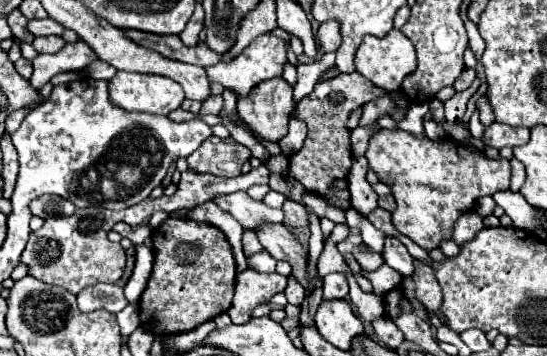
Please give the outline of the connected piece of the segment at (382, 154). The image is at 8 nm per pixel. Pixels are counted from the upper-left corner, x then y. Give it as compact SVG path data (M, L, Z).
M381 129L371 137L365 157L379 179L391 185L397 201L397 209L391 213L393 225L423 249L439 247L439 241L451 239L455 219L463 211L473 209L479 197L509 189L511 167L507 159L489 159L485 153L471 153L463 143L453 139L431 141L407 131Z

